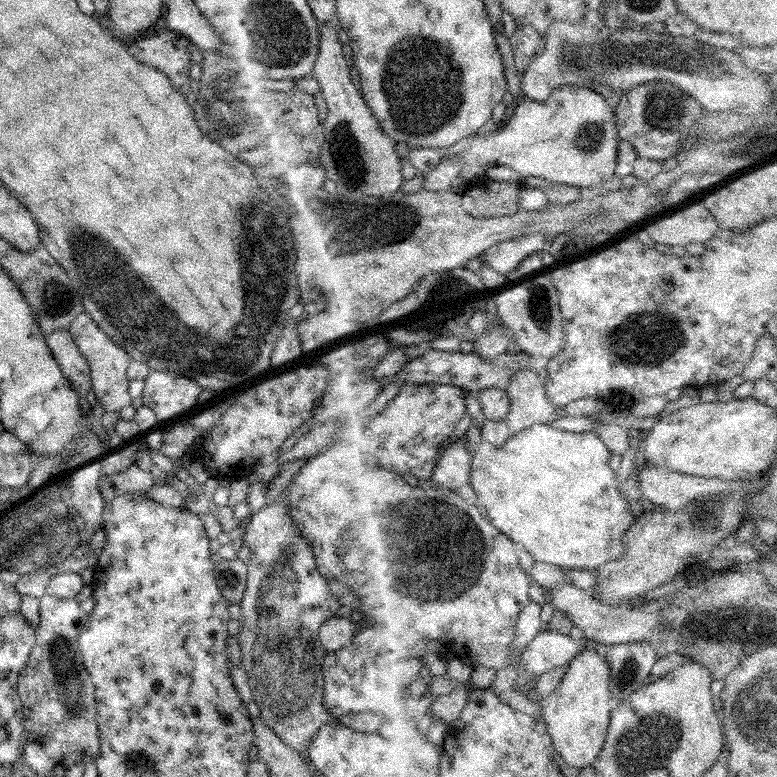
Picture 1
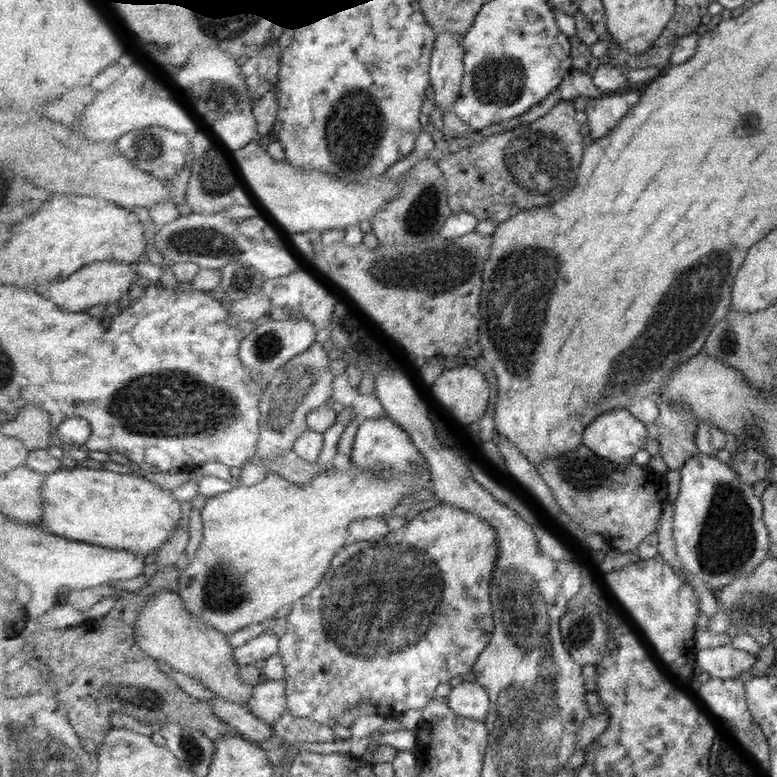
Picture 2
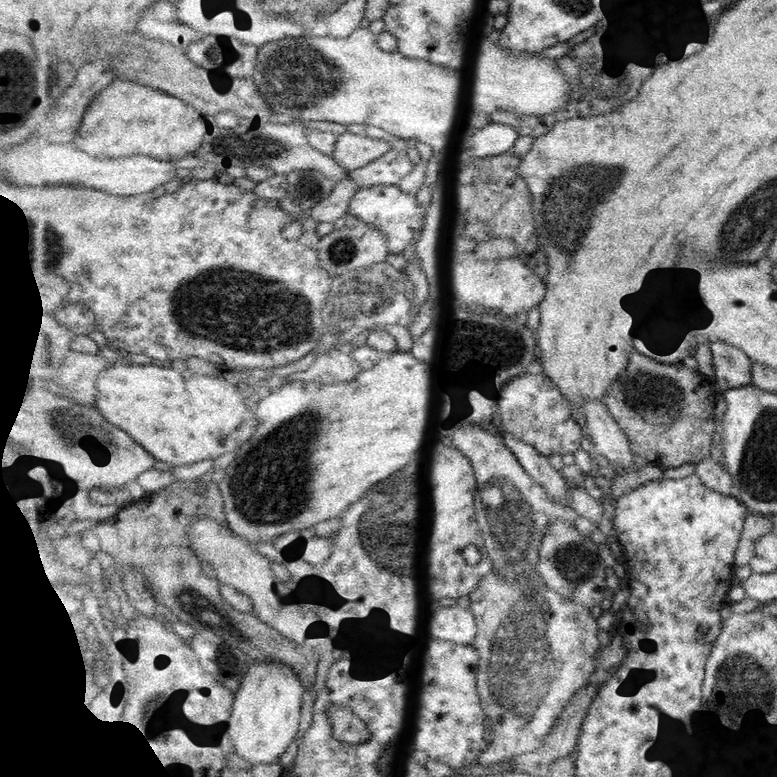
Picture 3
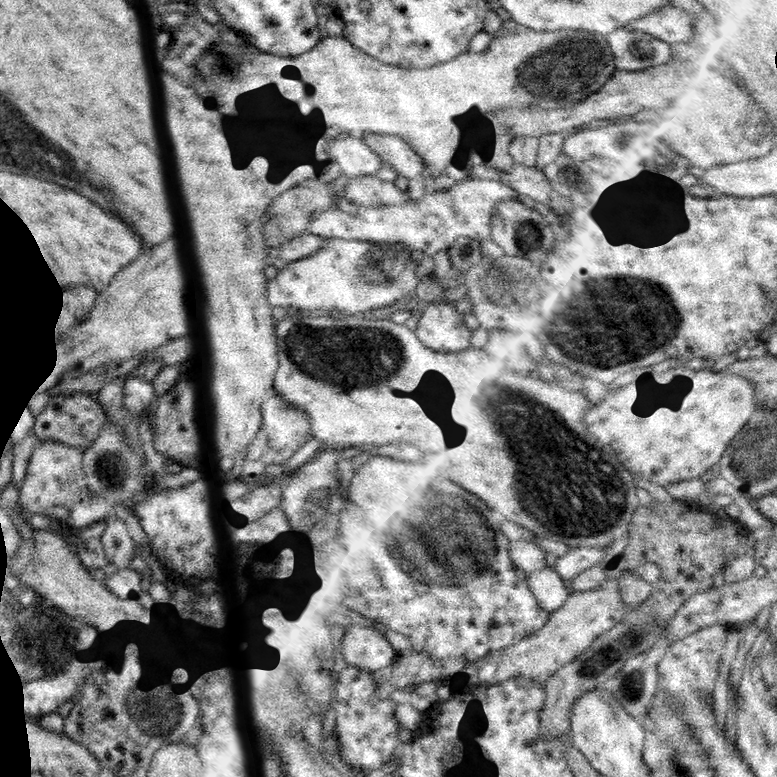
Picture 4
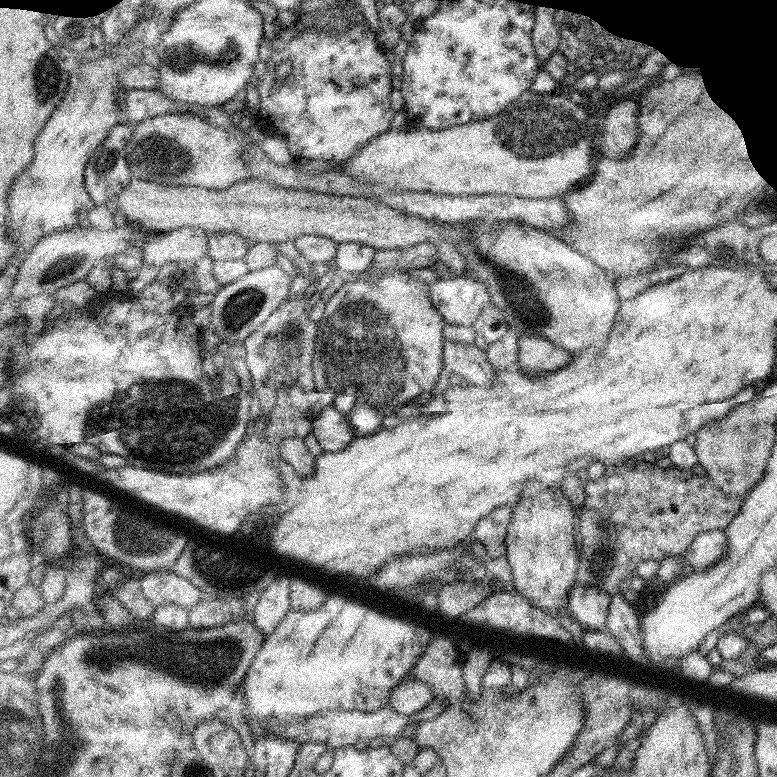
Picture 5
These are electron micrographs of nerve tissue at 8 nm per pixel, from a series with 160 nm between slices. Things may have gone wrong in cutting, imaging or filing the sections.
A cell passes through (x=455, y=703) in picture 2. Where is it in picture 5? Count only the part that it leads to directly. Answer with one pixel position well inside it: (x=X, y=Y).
(x=411, y=696)

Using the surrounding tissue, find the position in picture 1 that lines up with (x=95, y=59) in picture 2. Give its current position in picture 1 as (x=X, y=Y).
(x=705, y=24)

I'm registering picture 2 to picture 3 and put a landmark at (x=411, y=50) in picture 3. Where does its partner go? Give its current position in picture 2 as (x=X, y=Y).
(x=309, y=150)

